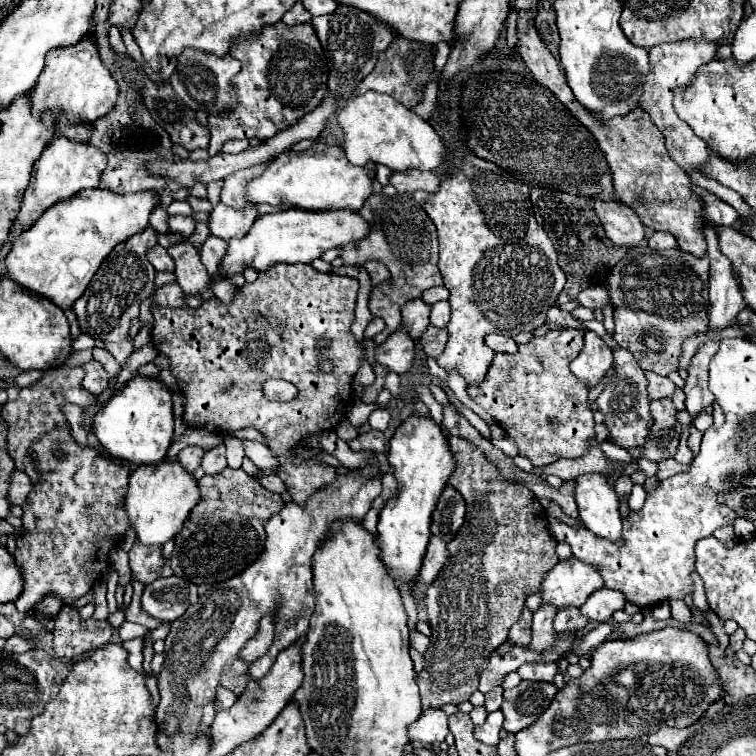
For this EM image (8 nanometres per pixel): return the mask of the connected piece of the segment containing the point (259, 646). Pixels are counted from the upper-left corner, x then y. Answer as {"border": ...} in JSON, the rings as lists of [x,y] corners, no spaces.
{"border":[[[268,613],[260,619],[258,633],[242,647],[240,659],[246,661],[246,663],[252,663],[252,661],[260,659],[262,655],[266,655],[268,647],[272,645],[272,639],[274,639],[274,615]]]}

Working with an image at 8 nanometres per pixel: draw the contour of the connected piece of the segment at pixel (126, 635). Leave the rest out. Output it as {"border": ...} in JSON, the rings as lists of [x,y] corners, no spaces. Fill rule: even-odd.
{"border":[[[124,621],[122,627],[120,627],[120,639],[126,641],[126,639],[134,639],[134,637],[144,637],[146,635],[146,627],[138,625],[138,623],[128,623]]]}

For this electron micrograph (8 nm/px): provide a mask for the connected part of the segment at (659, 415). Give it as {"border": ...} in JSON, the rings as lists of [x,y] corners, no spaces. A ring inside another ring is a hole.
{"border":[[[670,397],[652,401],[650,413],[654,417],[654,427],[652,427],[650,441],[642,449],[642,455],[648,457],[650,461],[658,463],[668,457],[674,457],[682,427],[676,421],[676,407]]]}

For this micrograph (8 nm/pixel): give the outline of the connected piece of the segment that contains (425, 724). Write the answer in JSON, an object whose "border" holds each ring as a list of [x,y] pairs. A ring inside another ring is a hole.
{"border":[[[426,709],[418,723],[410,729],[412,741],[424,741],[430,745],[438,745],[448,735],[448,715],[442,709]]]}

